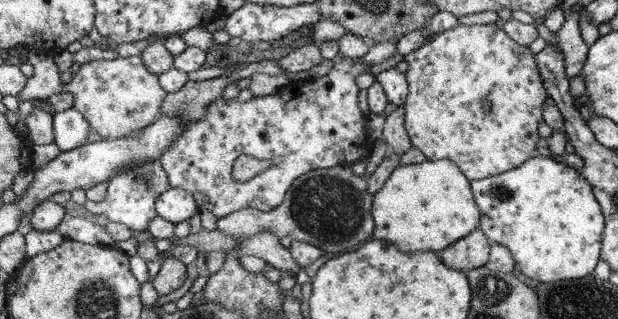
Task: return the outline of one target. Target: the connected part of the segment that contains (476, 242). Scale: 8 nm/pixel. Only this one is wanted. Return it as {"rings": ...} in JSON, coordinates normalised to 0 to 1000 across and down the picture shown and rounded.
{"rings":[[[770,715],[757,740],[723,771],[714,818],[739,850],[782,837],[791,818],[794,768],[782,721]]]}

